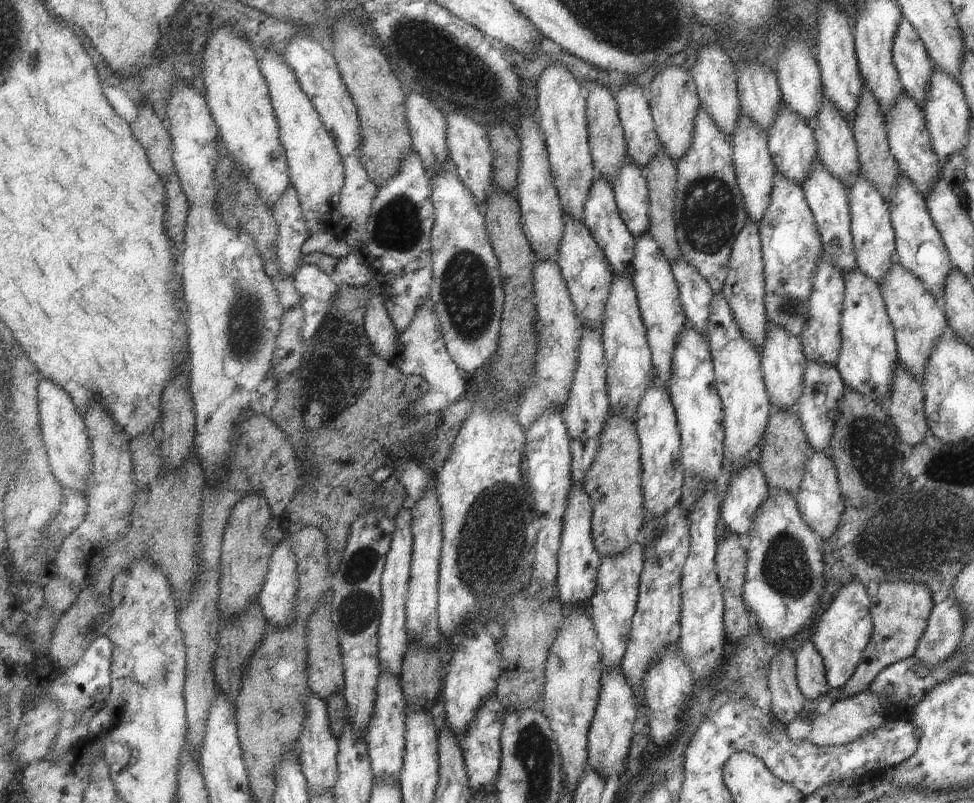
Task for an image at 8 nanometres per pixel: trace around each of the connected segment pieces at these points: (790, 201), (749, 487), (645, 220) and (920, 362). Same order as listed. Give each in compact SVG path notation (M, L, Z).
M774 168L774 178L772 180L772 187L769 195L769 204L763 213L760 223L757 225L758 228L758 237L760 240L760 251L762 254L762 271L764 276L764 309L766 314L766 320L769 323L773 323L775 326L784 328L789 334L799 337L799 334L802 329L802 325L806 322L806 317L808 316L808 304L806 300L809 298L811 283L810 280L813 278L813 273L816 270L816 262L820 259L820 253L822 252L821 243L820 243L820 234L817 232L817 229L814 225L814 218L810 213L809 207L805 202L802 188L799 185L796 185L793 181L787 179L784 175L781 175Z
M753 464L742 467L734 473L723 495L724 499L720 504L720 520L727 529L732 530L734 533L747 535L754 525L753 513L767 498L768 493L768 486L762 472L758 469L758 465Z
M627 156L620 173L611 182L615 188L620 215L633 236L640 237L650 230L650 190L645 171Z
M895 260L884 274L882 282L878 284L878 289L893 327L896 359L921 384L931 347L940 339L947 327L940 303L934 300L919 280Z

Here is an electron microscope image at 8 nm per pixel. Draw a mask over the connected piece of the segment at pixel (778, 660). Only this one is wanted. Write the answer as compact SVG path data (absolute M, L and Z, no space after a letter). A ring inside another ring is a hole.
M784 647L777 651L770 660L766 677L770 694L770 710L784 725L787 725L801 712L805 700L796 683L791 647Z

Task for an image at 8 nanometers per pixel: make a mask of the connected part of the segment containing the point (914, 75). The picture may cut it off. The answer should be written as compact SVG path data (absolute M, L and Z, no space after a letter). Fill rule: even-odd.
M903 19L897 27L895 36L893 37L891 60L894 70L897 73L902 92L906 93L907 97L911 97L914 103L922 110L922 104L928 93L928 82L930 72L932 71L931 60L925 52L923 43L919 40L917 33L913 27Z

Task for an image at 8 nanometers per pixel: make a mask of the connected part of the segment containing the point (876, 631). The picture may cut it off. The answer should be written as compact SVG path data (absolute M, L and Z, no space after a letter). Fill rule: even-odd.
M901 581L879 583L872 601L868 608L872 622L869 642L861 651L854 673L835 696L862 691L886 666L913 656L934 605L929 589L924 584Z

